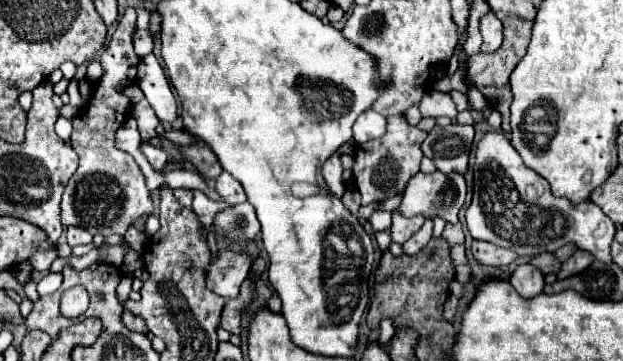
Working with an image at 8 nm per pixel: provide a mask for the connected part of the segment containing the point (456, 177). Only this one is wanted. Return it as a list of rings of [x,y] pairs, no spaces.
[[[438,170],[434,174],[418,172],[410,178],[398,210],[406,218],[424,214],[426,218],[440,216],[442,220],[456,224],[458,210],[464,204],[464,194],[466,184],[460,174],[442,174]]]

